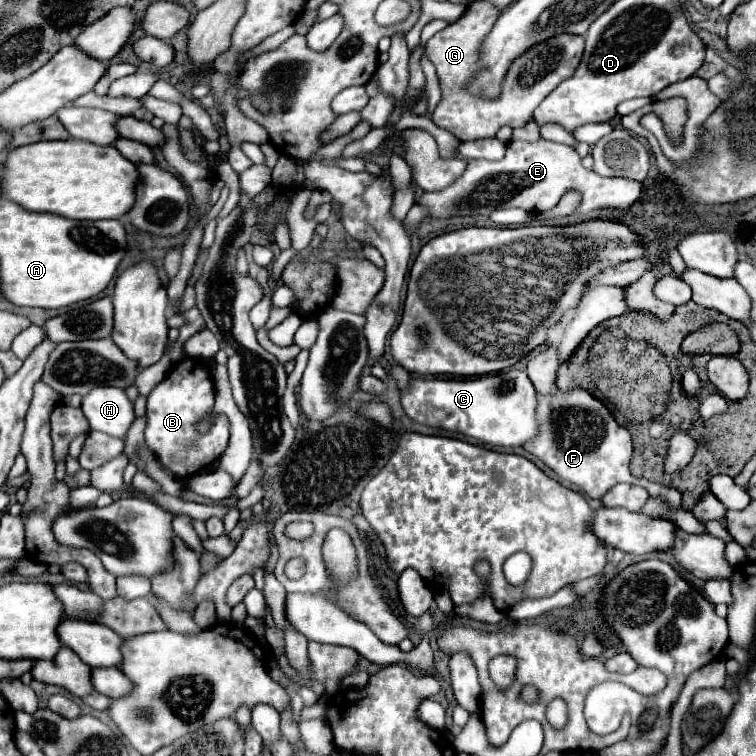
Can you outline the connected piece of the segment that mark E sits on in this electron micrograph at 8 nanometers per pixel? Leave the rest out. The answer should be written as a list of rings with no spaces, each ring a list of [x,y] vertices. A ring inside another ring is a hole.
[[[538,139],[534,143],[528,141],[512,141],[508,143],[506,155],[500,161],[486,161],[486,159],[474,159],[468,163],[468,169],[464,171],[462,177],[458,177],[450,187],[442,189],[442,191],[424,191],[418,199],[418,205],[422,205],[428,213],[430,219],[450,219],[450,217],[458,217],[458,215],[490,215],[490,211],[494,209],[510,209],[510,207],[520,207],[524,211],[548,211],[552,209],[560,197],[568,191],[568,189],[578,189],[582,193],[582,203],[576,209],[576,213],[580,215],[588,215],[592,211],[598,209],[628,209],[638,197],[640,197],[640,183],[632,181],[632,179],[624,179],[624,177],[600,177],[590,169],[584,169],[580,163],[580,155],[562,143],[552,143],[546,139]]]

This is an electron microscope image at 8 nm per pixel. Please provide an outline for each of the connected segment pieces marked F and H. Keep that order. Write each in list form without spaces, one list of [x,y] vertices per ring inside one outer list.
[[[574,389],[570,393],[538,395],[538,439],[524,445],[528,453],[538,457],[548,465],[560,479],[578,485],[588,497],[602,499],[602,489],[606,491],[616,483],[630,483],[644,487],[650,497],[660,497],[670,509],[680,509],[682,495],[676,489],[664,487],[660,483],[650,483],[646,479],[636,479],[630,473],[630,457],[634,451],[630,431],[616,423],[612,413],[584,389]]]
[[[94,387],[82,399],[82,411],[90,429],[118,439],[126,437],[126,431],[136,419],[132,401],[118,387]]]

